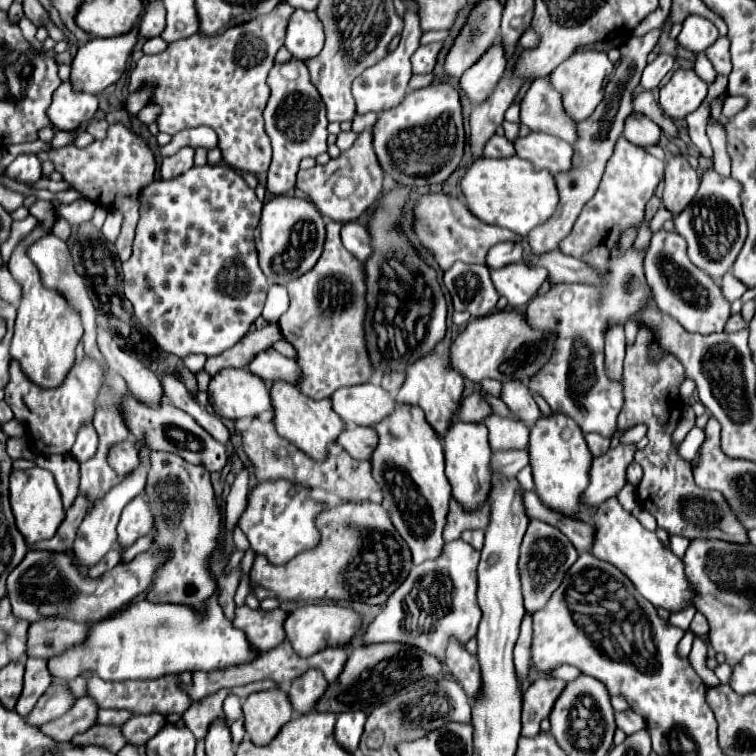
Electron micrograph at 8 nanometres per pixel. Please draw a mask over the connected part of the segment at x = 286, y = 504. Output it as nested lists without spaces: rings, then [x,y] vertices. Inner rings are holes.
[[[261,481],[249,491],[249,503],[239,519],[239,527],[247,535],[251,549],[257,555],[263,555],[273,565],[285,565],[297,557],[297,553],[315,549],[315,545],[319,545],[321,537],[315,519],[327,507],[311,499],[309,493],[309,487],[289,485],[289,481]]]

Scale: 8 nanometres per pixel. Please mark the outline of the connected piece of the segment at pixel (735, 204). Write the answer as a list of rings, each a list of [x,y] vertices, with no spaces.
[[[711,169],[701,177],[701,187],[695,199],[689,203],[689,207],[683,209],[681,215],[673,217],[675,231],[681,237],[685,237],[689,245],[689,259],[701,271],[707,271],[709,277],[715,277],[715,281],[719,281],[733,267],[733,261],[743,249],[747,237],[747,225],[741,211],[739,191],[741,185],[737,181],[733,181],[731,177],[725,179]]]

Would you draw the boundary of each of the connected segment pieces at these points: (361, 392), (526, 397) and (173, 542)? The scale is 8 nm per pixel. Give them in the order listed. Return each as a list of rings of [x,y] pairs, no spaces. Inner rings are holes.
[[[373,383],[341,387],[329,399],[331,399],[333,411],[347,425],[373,427],[395,409],[395,399],[385,389]]]
[[[505,381],[501,389],[501,401],[509,407],[509,411],[523,423],[535,423],[541,415],[539,407],[535,405],[531,391],[521,381]]]
[[[153,451],[149,461],[151,469],[145,493],[149,495],[147,499],[155,515],[155,545],[161,549],[173,549],[173,557],[157,571],[147,599],[153,603],[185,603],[201,607],[217,587],[207,571],[207,559],[217,547],[221,521],[209,471],[203,465],[189,465],[185,459],[165,451]]]

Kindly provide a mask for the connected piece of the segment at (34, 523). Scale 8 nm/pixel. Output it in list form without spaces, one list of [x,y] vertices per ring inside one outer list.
[[[33,467],[29,471],[13,471],[11,473],[9,503],[11,503],[11,511],[15,517],[17,529],[21,531],[21,535],[25,537],[27,543],[51,539],[55,535],[57,527],[61,525],[61,521],[65,519],[65,511],[63,511],[63,503],[61,503],[61,495],[55,485],[55,479],[49,471],[39,469],[39,467]]]

